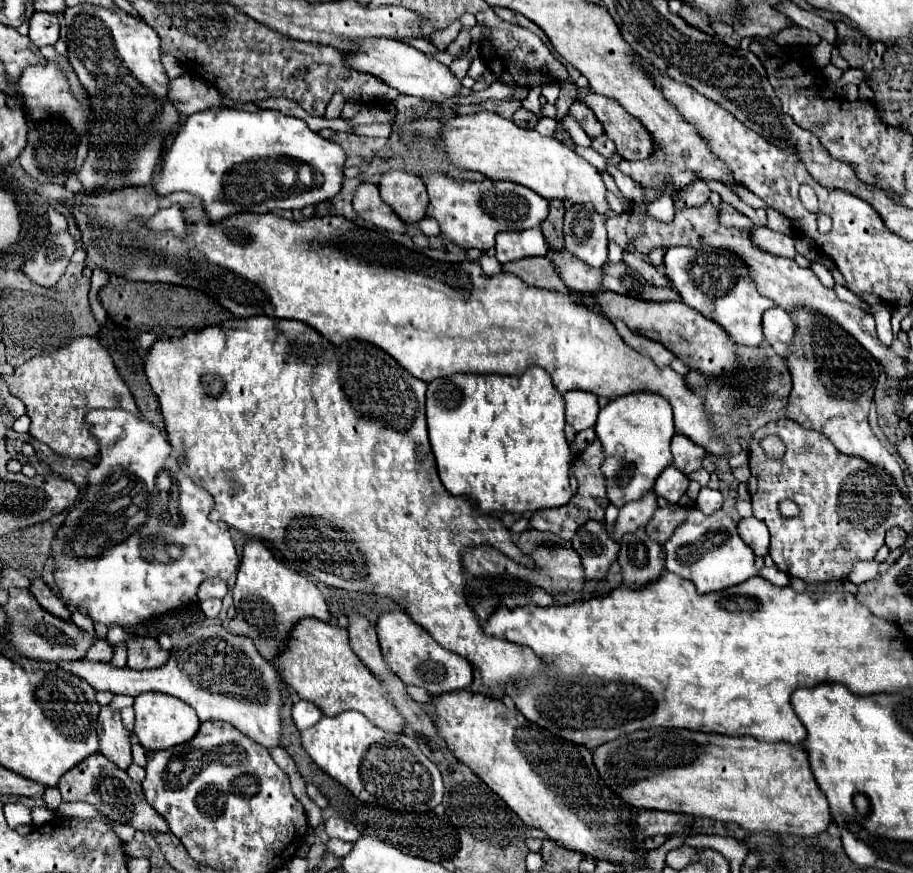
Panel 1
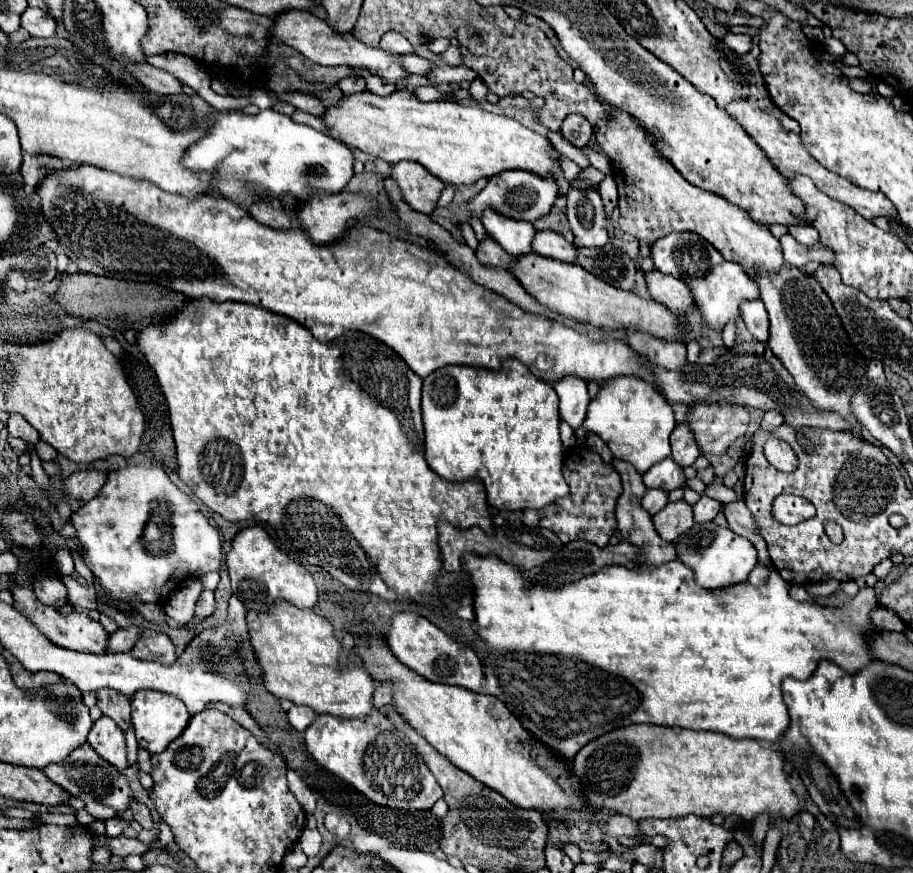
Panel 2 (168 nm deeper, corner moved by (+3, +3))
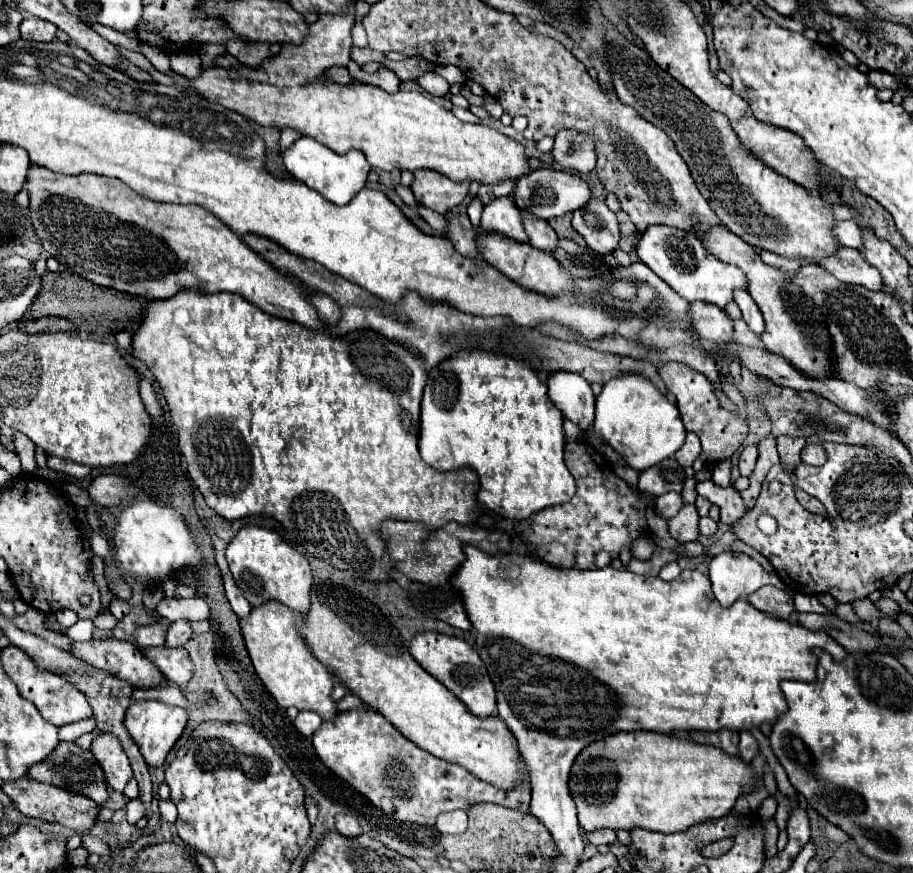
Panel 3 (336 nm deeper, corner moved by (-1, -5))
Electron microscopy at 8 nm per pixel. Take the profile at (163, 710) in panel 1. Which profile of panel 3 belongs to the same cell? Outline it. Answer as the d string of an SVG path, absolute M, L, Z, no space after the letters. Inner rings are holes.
M137 701L125 713L125 727L127 727L129 735L133 737L133 741L137 743L147 765L151 765L151 767L159 767L165 763L167 753L173 749L175 741L181 737L185 725L187 725L185 709L173 707L173 705L167 705L161 701Z

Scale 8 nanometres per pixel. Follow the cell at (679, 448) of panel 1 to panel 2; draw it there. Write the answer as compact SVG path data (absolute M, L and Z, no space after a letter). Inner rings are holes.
M681 423L673 429L671 433L671 457L677 465L681 467L689 467L693 465L693 461L699 457L699 447L695 443L695 435L693 431L689 429L689 425Z

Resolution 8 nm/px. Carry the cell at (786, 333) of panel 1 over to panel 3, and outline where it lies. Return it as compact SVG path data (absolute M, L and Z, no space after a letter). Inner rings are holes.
M737 291L735 293L735 303L739 305L739 309L743 311L743 319L745 323L749 325L749 329L761 337L761 333L765 331L765 321L763 321L763 315L757 307L757 303L753 301L753 297L747 293L747 291Z

